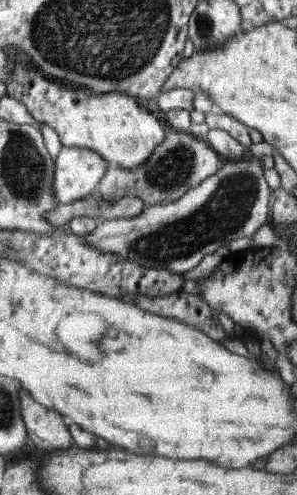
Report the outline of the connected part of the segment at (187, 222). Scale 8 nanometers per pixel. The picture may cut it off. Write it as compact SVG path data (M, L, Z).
M259 158L228 161L217 172L195 189L187 191L178 201L156 206L145 205L139 215L129 219L98 221L95 229L85 236L87 244L103 252L119 254L123 259L133 260L148 268L172 269L176 273L195 271L195 267L199 267L207 255L215 255L215 251L223 251L223 247L230 248L235 239L252 237L269 217L269 186L265 182L265 170Z

